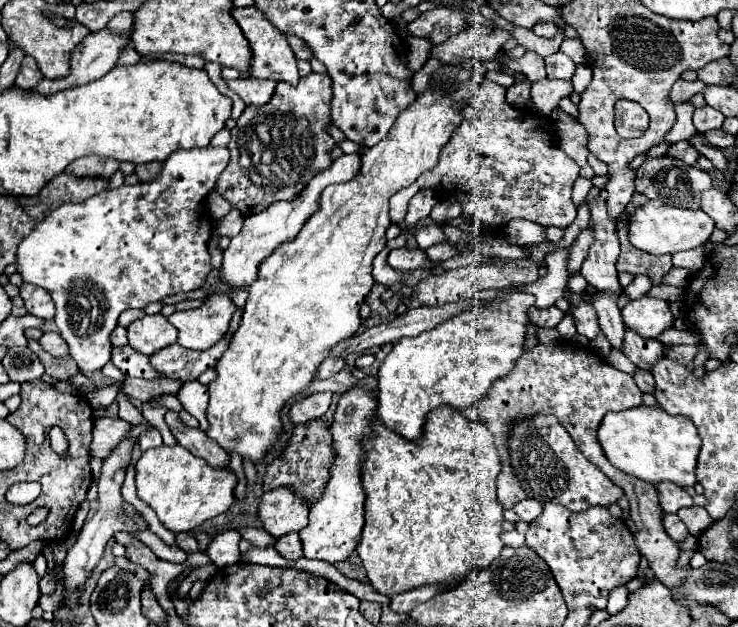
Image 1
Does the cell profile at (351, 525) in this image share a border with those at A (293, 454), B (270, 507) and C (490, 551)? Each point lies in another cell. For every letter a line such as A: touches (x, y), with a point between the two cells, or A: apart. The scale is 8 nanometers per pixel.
A: touches (331, 467)
B: touches (307, 520)
C: touches (360, 478)

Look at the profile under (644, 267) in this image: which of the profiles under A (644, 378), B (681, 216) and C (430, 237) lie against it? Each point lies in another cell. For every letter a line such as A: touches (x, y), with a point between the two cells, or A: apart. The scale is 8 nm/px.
A: apart
B: touches (636, 247)
C: apart

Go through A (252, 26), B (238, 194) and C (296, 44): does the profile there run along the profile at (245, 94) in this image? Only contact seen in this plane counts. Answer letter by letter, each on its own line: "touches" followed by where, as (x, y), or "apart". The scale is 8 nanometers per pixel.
A: touches (264, 78)
B: touches (268, 100)
C: apart

